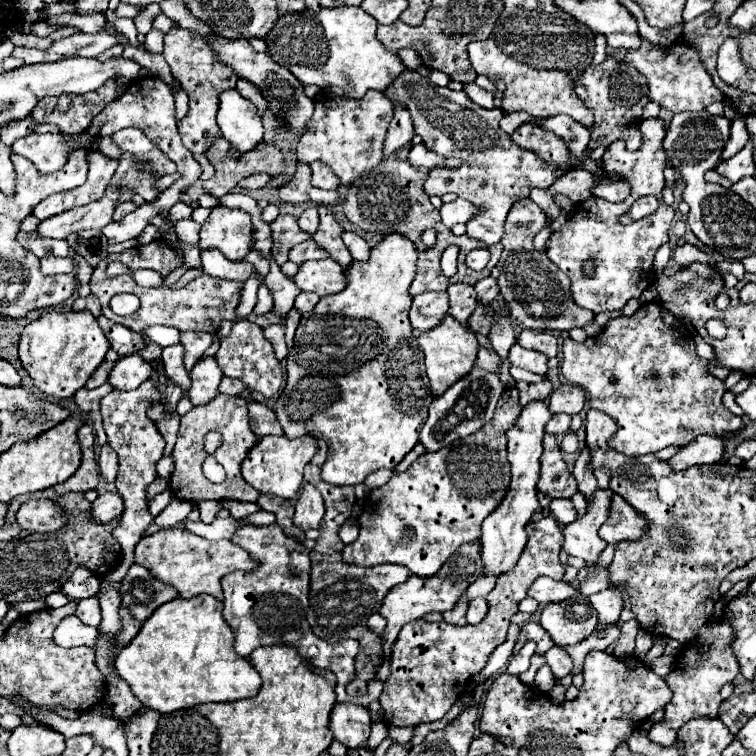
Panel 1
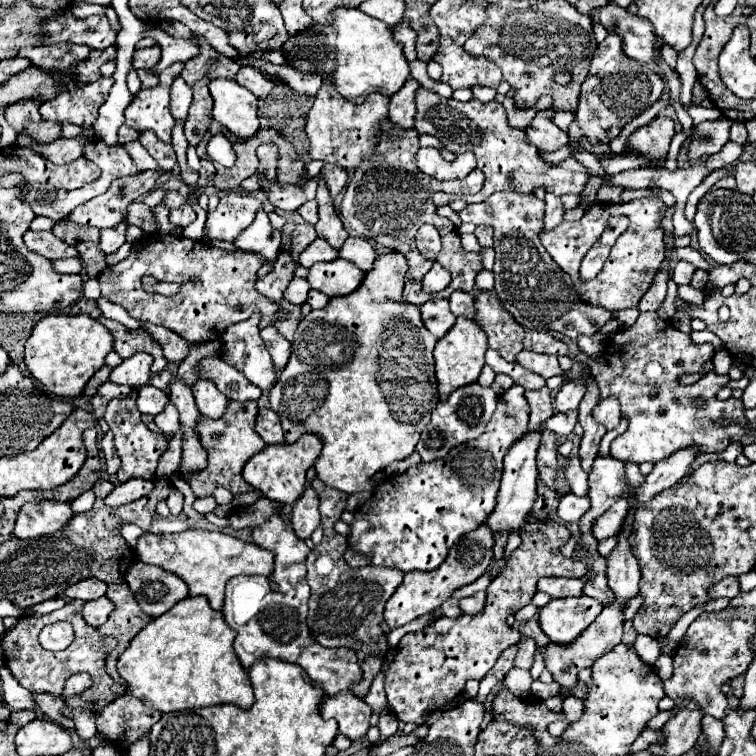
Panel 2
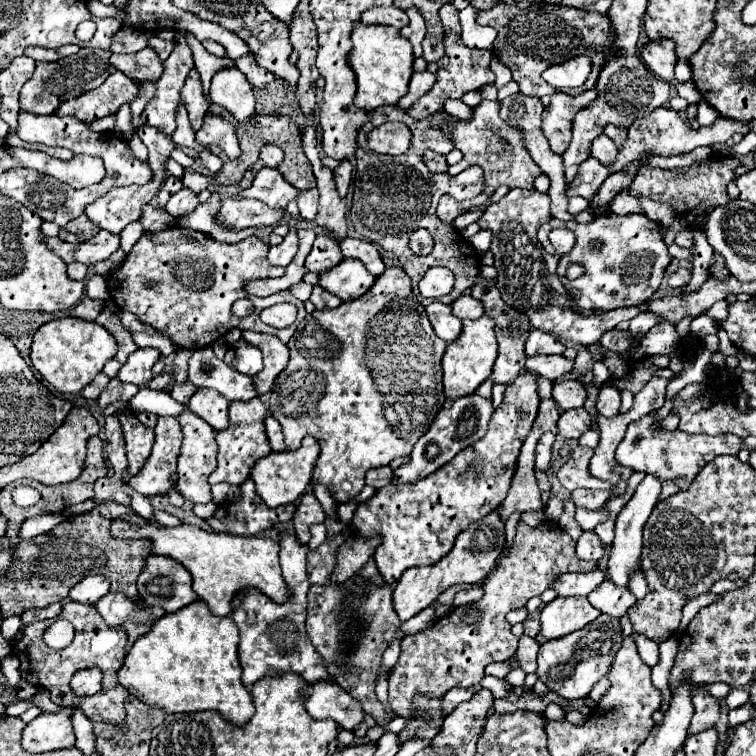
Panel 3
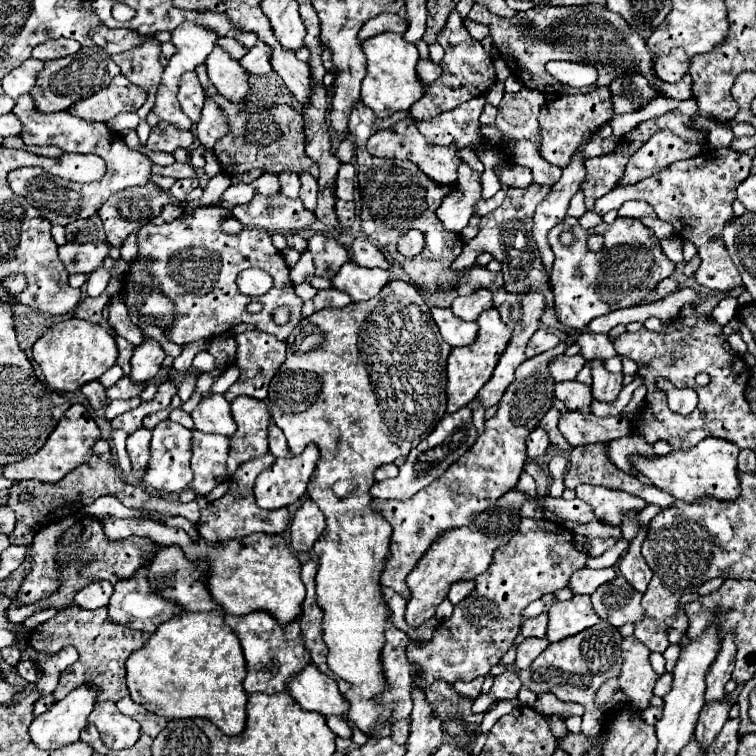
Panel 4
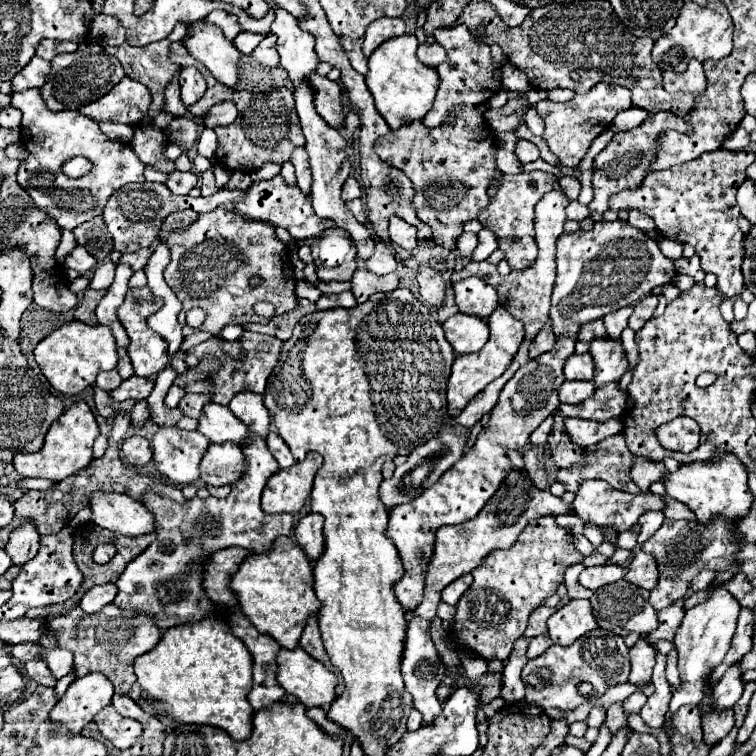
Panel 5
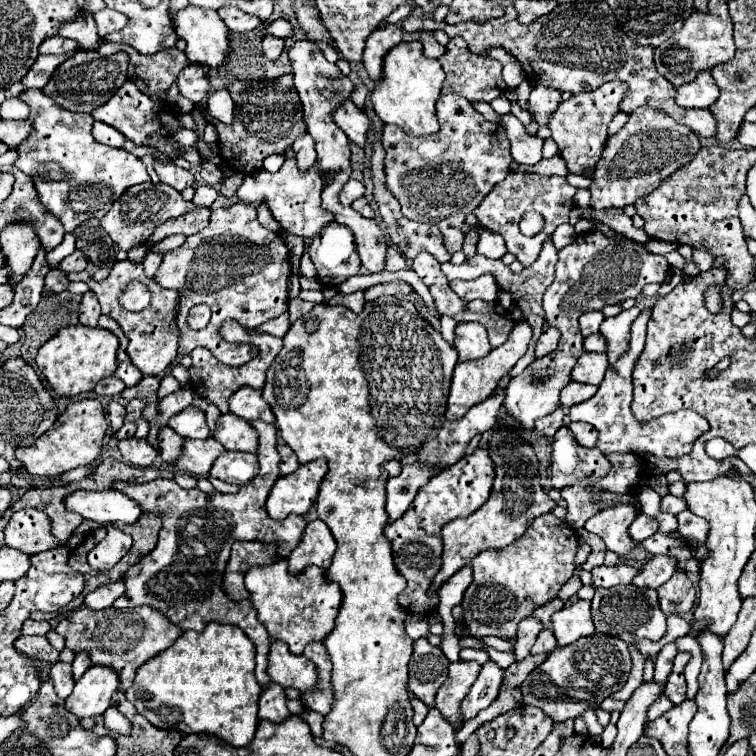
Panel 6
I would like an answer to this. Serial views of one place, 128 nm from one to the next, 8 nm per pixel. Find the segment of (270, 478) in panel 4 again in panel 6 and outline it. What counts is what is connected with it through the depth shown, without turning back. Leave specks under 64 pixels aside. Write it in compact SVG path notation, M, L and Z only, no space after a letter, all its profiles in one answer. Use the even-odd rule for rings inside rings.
M318 458L300 466L298 472L282 476L266 500L270 518L284 520L288 514L306 514L318 498L318 488L326 472L326 460Z

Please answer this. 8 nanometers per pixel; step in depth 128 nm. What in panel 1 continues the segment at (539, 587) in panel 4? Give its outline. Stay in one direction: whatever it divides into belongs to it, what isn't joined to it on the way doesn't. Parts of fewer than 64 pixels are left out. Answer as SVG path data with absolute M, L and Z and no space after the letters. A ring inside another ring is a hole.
M542 518L538 522L530 522L526 526L528 532L528 544L524 548L524 552L520 554L520 560L516 562L514 570L502 574L496 582L496 588L488 594L488 614L482 622L478 622L476 626L466 624L466 626L454 626L448 622L426 622L426 620L416 620L416 622L408 622L402 630L400 636L394 644L392 650L392 674L388 676L384 690L380 694L380 706L384 710L384 720L390 726L418 726L422 722L434 722L440 720L450 706L466 692L466 682L470 682L472 676L476 676L488 662L488 656L494 652L496 646L500 646L502 642L506 642L506 632L508 632L508 624L510 618L518 612L518 604L526 598L528 588L532 586L532 582L538 576L550 576L554 580L562 580L564 578L564 566L558 560L558 552L562 550L562 542L564 542L564 534L560 524L554 518Z

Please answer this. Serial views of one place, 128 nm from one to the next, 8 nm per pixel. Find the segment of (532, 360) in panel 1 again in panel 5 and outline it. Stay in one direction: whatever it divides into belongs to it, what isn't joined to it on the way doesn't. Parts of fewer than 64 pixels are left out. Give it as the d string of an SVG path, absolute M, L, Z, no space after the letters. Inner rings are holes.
M572 354L566 360L564 376L566 380L594 380L596 364L590 354Z

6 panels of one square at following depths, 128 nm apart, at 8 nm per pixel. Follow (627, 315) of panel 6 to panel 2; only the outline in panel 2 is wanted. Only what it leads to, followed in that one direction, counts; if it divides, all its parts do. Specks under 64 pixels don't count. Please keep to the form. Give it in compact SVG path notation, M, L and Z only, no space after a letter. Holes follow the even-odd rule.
M604 398L604 400L600 400L600 404L594 408L594 416L608 430L616 428L620 424L620 416L622 416L620 414L620 402L616 398Z

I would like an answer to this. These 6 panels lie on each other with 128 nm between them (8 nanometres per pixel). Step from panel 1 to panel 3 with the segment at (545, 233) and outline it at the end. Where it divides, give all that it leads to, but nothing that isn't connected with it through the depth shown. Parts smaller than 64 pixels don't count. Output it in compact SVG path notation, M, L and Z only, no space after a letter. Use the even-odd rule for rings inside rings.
M512 94L512 96L508 96L508 98L504 98L504 100L500 100L500 118L506 122L506 124L510 124L510 126L514 126L514 128L518 128L520 132L522 132L522 142L524 142L524 146L526 146L526 150L530 152L530 156L532 156L532 160L540 166L540 170L550 178L550 190L548 190L548 196L550 196L550 200L552 200L552 216L554 218L560 218L560 220L564 220L564 222L568 222L568 220L572 220L572 214L570 212L566 212L566 182L564 182L564 166L562 166L562 156L556 156L552 150L550 150L550 146L548 146L548 140L546 140L546 136L542 134L542 110L544 110L544 106L542 106L542 102L540 102L540 98L534 98L534 96L526 96L526 94Z

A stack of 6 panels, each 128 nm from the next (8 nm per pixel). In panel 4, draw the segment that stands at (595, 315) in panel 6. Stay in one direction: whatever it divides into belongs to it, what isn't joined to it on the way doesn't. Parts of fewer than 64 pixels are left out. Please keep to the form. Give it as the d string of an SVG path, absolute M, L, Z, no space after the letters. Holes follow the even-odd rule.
M584 332L584 334L580 334L578 344L582 346L582 352L580 352L580 354L582 354L586 360L600 358L605 361L617 355L614 344L612 344L612 340L610 340L608 334Z

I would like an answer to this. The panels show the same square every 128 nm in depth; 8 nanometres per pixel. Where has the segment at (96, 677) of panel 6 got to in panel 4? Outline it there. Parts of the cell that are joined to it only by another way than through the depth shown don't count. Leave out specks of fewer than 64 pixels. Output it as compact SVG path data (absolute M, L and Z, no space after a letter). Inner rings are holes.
M88 684L76 686L48 712L36 716L36 720L30 724L32 740L44 750L62 748L80 740L80 732L88 724L88 716L96 704L96 698L96 688Z

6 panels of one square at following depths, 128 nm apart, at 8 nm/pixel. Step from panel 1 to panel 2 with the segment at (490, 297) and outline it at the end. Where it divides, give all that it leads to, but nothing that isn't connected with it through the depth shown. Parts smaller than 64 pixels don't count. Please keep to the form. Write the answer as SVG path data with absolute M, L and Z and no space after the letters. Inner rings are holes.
M482 270L482 272L476 276L476 288L478 288L480 292L492 290L492 288L494 288L494 274L488 272L488 270Z

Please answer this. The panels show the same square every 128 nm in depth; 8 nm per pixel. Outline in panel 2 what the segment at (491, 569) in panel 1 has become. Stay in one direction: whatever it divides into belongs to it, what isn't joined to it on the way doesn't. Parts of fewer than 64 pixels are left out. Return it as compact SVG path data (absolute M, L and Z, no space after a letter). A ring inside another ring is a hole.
M528 432L524 434L506 454L504 458L504 472L502 472L502 482L500 482L500 492L498 492L498 504L492 512L492 516L486 520L494 534L500 530L512 532L520 530L522 522L528 518L538 494L536 494L536 480L538 480L538 468L536 468L536 448L540 444L540 434L542 432Z

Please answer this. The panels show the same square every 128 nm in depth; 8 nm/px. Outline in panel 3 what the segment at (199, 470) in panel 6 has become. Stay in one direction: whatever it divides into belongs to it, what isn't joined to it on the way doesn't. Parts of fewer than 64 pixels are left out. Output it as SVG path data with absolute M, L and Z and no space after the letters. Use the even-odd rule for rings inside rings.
M158 418L158 424L154 428L154 448L144 464L142 472L132 476L128 484L144 494L144 496L156 496L156 494L168 494L170 488L174 488L178 480L178 456L182 446L182 430L176 418Z

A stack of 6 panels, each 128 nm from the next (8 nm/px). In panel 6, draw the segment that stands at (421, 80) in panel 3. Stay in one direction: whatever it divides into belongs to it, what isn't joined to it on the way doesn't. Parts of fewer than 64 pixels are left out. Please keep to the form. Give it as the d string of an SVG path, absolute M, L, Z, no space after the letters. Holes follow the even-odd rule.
M420 32L420 40L422 40L422 44L424 44L424 54L426 54L428 58L440 58L440 56L446 52L446 48L440 46L440 44L436 42L434 34L430 34L430 32Z

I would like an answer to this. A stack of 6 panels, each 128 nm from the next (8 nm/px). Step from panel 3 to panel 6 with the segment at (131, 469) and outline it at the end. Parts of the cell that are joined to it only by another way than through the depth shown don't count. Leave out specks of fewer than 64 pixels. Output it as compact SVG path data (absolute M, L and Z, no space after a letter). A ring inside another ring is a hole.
M140 438L120 440L118 450L122 454L122 462L132 464L132 466L140 466L140 468L150 466L152 460L156 458L156 450L146 440L140 440Z

